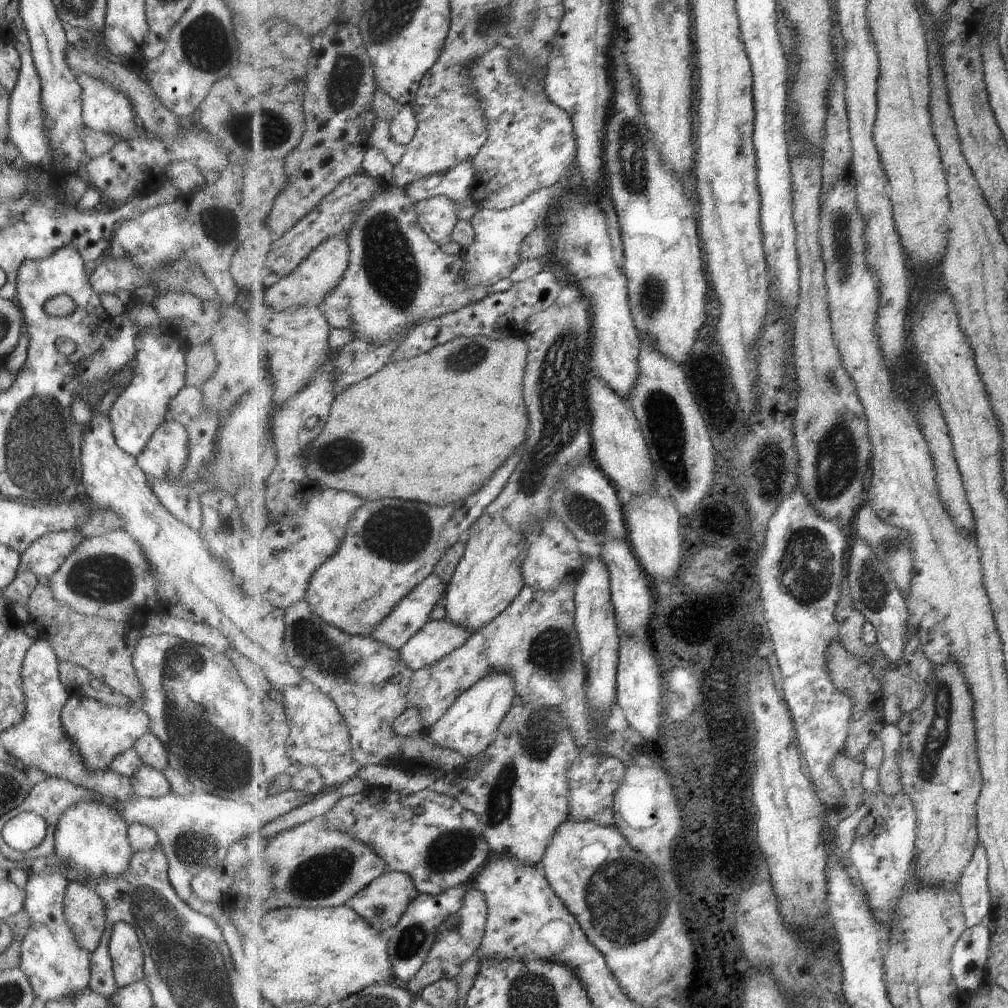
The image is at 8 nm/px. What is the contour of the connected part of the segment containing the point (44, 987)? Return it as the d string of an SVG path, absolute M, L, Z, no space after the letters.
M37 869L29 871L27 876L23 888L25 891L23 910L28 914L30 927L20 942L18 967L27 975L34 995L45 1002L88 986L90 979L90 953L79 948L64 917L62 909L63 897L68 880L59 873L43 875Z

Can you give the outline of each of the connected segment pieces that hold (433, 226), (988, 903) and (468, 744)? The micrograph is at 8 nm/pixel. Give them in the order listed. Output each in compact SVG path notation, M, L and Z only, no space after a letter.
M443 195L416 203L420 227L439 246L449 242L459 220L459 207L455 201Z
M979 842L974 858L962 872L962 878L958 882L967 927L974 927L990 920L993 899L988 880L989 871L990 860L986 848Z
M494 673L464 692L447 714L428 730L429 736L438 745L457 751L470 760L484 753L495 742L499 727L516 702L513 679L505 673Z

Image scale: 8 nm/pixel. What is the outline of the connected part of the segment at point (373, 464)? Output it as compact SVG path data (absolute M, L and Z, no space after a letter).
M476 334L474 337L457 337L444 345L432 348L427 354L422 354L413 358L413 360L385 365L382 371L358 382L334 400L332 413L325 431L314 443L310 444L310 448L304 453L307 472L311 478L319 481L325 489L349 490L349 492L358 494L367 501L377 501L383 498L403 498L406 501L415 500L415 502L427 502L427 504L436 507L446 507L452 503L469 499L471 495L482 490L484 484L520 450L520 447L527 440L530 417L524 400L524 380L529 356L529 344L522 336L495 339Z

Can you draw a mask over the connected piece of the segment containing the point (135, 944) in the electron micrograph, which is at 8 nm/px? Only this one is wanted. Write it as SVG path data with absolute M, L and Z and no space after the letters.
M119 921L113 925L108 942L112 971L116 988L144 978L144 954L136 929L129 923Z

